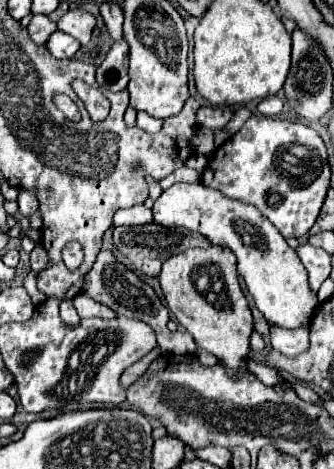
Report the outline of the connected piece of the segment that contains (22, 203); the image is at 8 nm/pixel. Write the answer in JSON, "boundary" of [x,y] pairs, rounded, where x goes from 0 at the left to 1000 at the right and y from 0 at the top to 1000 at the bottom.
{"boundary":[[[75,405],[57,409],[57,422],[51,422],[51,435],[57,435],[57,456],[87,465],[93,456],[105,456],[117,448],[117,422],[105,414],[87,414]]]}

